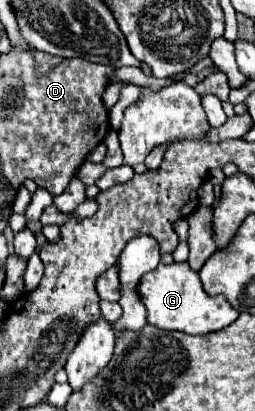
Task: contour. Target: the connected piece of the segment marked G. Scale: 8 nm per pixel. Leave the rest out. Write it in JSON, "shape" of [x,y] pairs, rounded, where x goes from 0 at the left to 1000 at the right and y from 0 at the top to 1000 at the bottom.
{"shape":[[[733,637],[718,642],[624,642],[608,657],[576,662],[545,686],[545,715],[561,740],[576,745],[576,779],[584,788],[631,803],[702,803],[725,813],[820,813],[875,803],[882,793],[914,788],[937,774],[937,754],[898,745],[882,720],[820,725],[804,715],[780,667],[741,652]]]}

